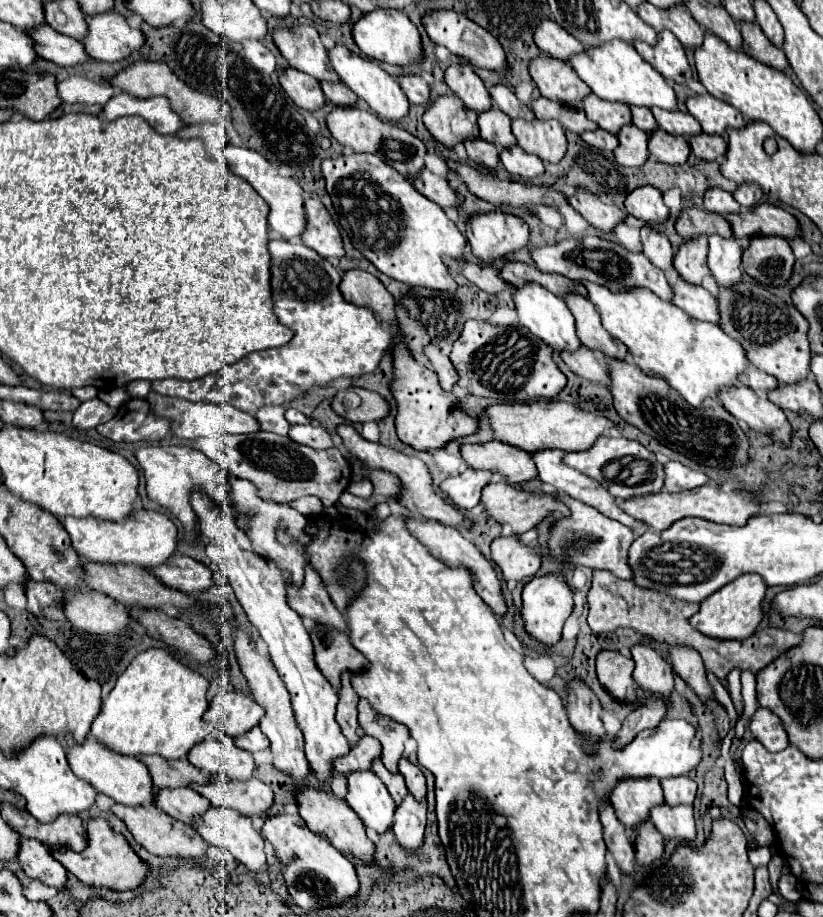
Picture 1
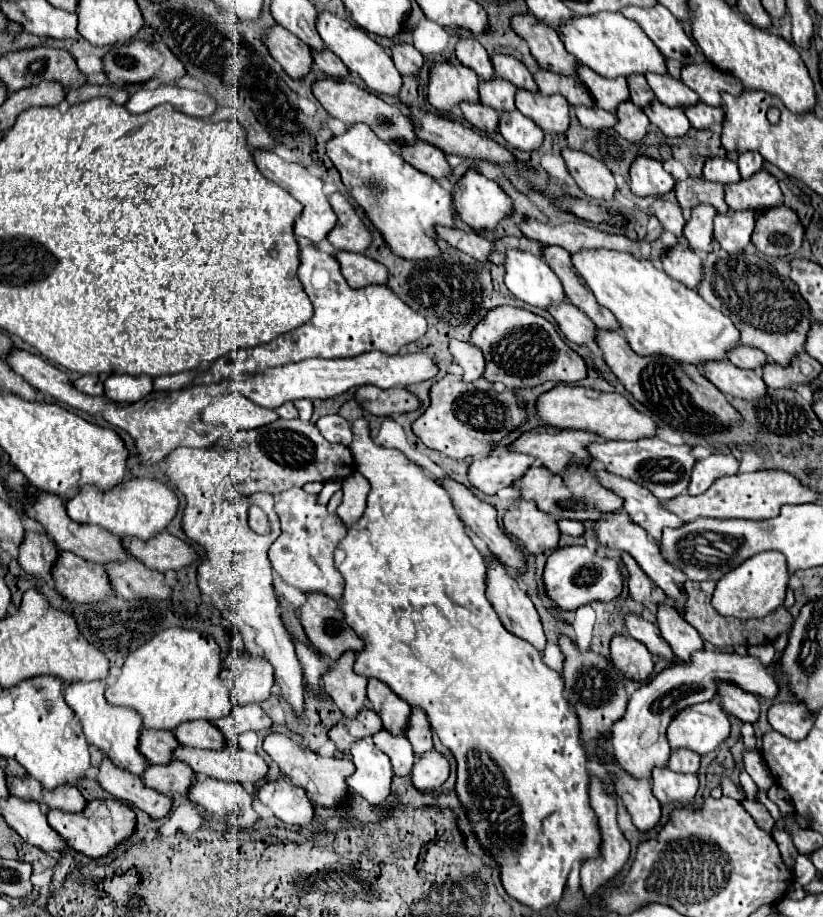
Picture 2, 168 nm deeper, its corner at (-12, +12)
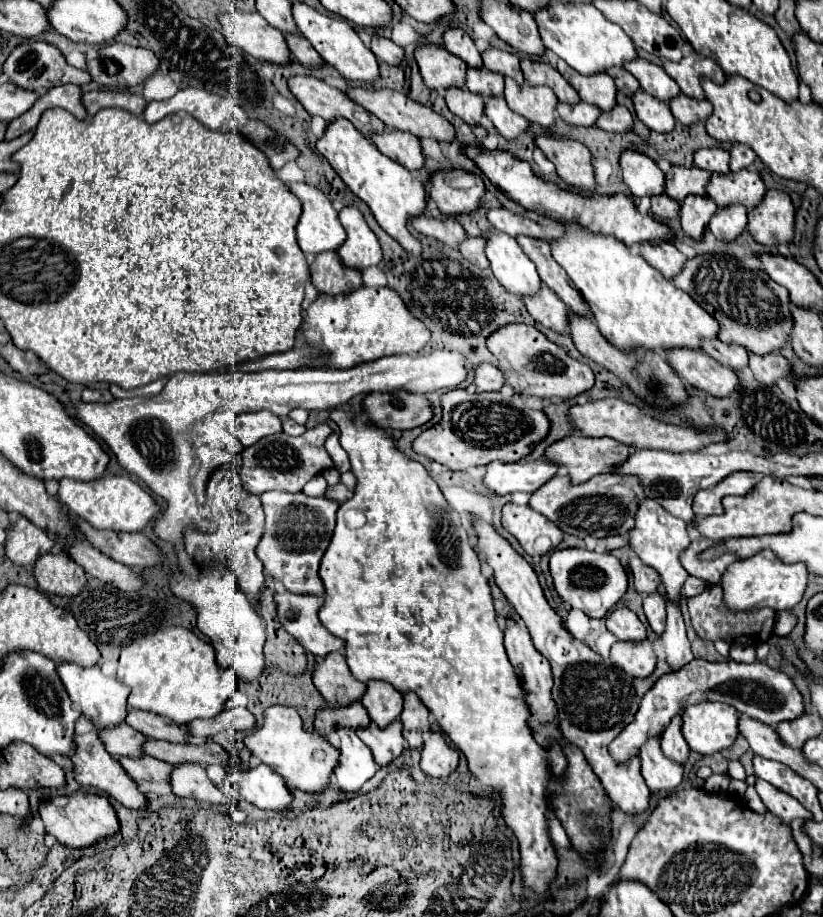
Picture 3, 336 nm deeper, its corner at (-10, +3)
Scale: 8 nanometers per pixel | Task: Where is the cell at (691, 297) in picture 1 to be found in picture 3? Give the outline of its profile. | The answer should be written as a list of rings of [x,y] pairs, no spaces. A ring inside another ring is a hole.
[[[646,241],[640,243],[640,255],[658,269],[666,279],[672,279],[676,273],[682,271],[682,265],[686,263],[686,257],[676,249],[674,243],[664,241]]]

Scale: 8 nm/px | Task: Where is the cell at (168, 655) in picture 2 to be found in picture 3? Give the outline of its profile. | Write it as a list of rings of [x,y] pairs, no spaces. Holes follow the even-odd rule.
[[[174,625],[148,633],[124,647],[118,679],[132,689],[128,695],[130,707],[170,717],[178,725],[198,717],[208,719],[218,715],[238,685],[238,673],[234,673],[234,669],[222,669],[216,663],[210,643],[186,627]]]

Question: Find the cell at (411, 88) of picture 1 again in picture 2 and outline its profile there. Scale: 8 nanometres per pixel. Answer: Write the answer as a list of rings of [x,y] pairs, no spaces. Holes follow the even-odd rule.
[[[410,44],[394,46],[392,60],[396,68],[402,72],[402,76],[418,76],[420,68],[424,66],[424,56]]]

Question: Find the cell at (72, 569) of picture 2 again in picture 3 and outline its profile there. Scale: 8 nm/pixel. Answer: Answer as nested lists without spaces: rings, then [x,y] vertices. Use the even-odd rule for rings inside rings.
[[[50,551],[38,557],[34,565],[34,579],[44,593],[74,597],[86,585],[86,575],[64,551]]]

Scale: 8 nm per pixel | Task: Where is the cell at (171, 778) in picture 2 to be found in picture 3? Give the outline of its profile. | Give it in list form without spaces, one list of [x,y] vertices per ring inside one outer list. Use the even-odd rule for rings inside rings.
[[[146,753],[142,757],[118,757],[118,761],[134,781],[144,779],[144,781],[168,783],[168,779],[170,779],[172,767],[166,765],[166,761],[158,761]]]

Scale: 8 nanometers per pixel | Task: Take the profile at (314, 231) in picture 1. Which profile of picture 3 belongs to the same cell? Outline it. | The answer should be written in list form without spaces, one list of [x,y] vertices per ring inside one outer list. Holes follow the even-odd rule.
[[[344,207],[340,211],[340,223],[348,233],[348,239],[338,249],[342,263],[350,269],[366,269],[382,261],[382,251],[376,235],[366,225],[362,213],[356,207]]]

